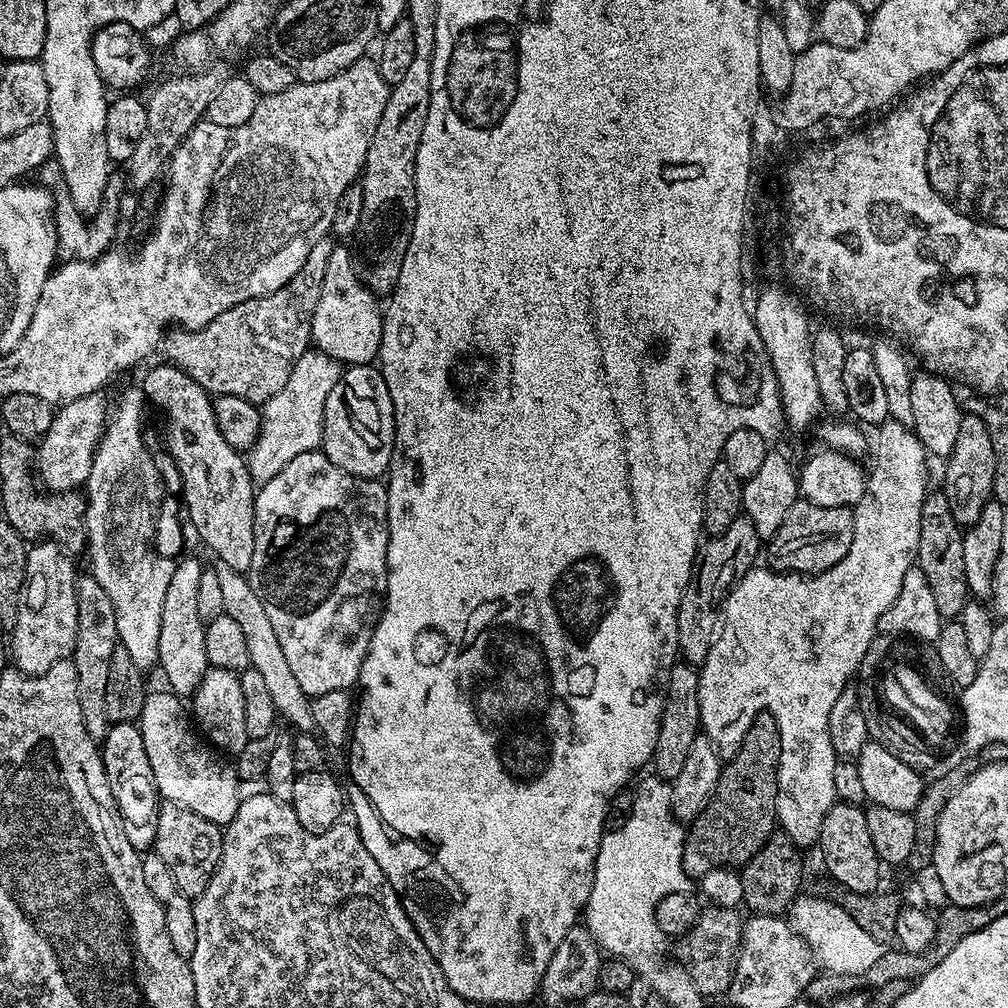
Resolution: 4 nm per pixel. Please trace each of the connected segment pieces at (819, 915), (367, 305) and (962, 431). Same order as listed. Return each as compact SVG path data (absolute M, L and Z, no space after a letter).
M797 896L790 909L790 923L812 951L812 959L825 973L833 976L863 977L864 972L870 970L870 966L874 966L886 951L885 945L870 938L870 934L850 918L843 903L836 901L835 904L824 896Z
M333 247L330 262L326 262L326 278L322 278L322 295L314 310L311 343L341 366L372 364L380 354L383 325L381 301L358 278L353 253Z
M962 415L962 426L958 426L958 438L954 441L954 450L943 461L944 484L942 490L946 494L946 502L950 502L950 514L954 514L954 522L970 520L978 522L983 507L993 499L994 486L994 446L990 443L990 433L986 431L986 422L977 416Z

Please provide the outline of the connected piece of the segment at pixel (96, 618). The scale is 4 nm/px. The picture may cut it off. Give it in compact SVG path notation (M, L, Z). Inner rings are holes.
M90 574L81 575L77 579L76 593L78 634L70 659L78 670L78 703L82 705L82 722L86 722L90 738L100 742L110 727L106 718L106 681L110 674L110 658L114 658L114 650L118 646L118 622L110 594L106 594L106 590L102 590L102 586L98 586Z

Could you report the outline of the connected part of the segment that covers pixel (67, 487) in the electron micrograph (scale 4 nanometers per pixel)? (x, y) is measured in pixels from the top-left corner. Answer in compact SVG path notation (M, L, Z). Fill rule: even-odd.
M103 391L95 392L61 405L55 411L53 422L39 441L34 456L37 475L39 472L40 480L45 485L42 486L49 493L75 491L87 483L93 465L93 453L108 421L108 402L104 395Z

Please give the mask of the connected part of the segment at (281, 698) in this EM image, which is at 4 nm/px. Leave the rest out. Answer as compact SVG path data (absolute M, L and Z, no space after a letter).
M217 563L214 570L218 574L218 582L222 589L222 606L224 615L234 618L246 638L246 651L250 653L250 667L258 670L258 675L266 681L266 687L274 698L274 706L279 719L296 727L297 733L312 732L314 729L314 714L312 701L298 686L290 665L286 662L286 653L278 642L278 634L274 634L274 626L266 614L266 606L262 606L262 598L250 586L247 575L230 570L230 566Z

